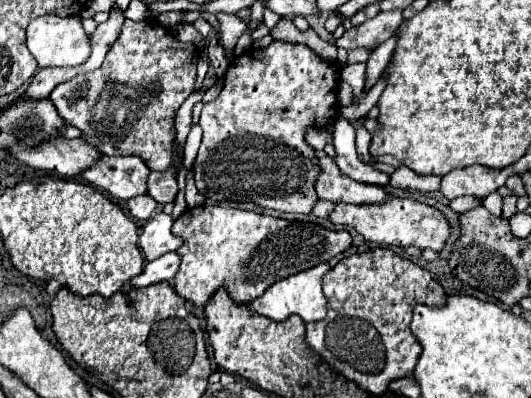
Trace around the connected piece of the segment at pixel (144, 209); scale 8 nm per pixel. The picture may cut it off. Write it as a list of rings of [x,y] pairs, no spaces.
[[[137,195],[127,201],[127,207],[135,219],[149,219],[157,207],[157,201],[149,195]]]

